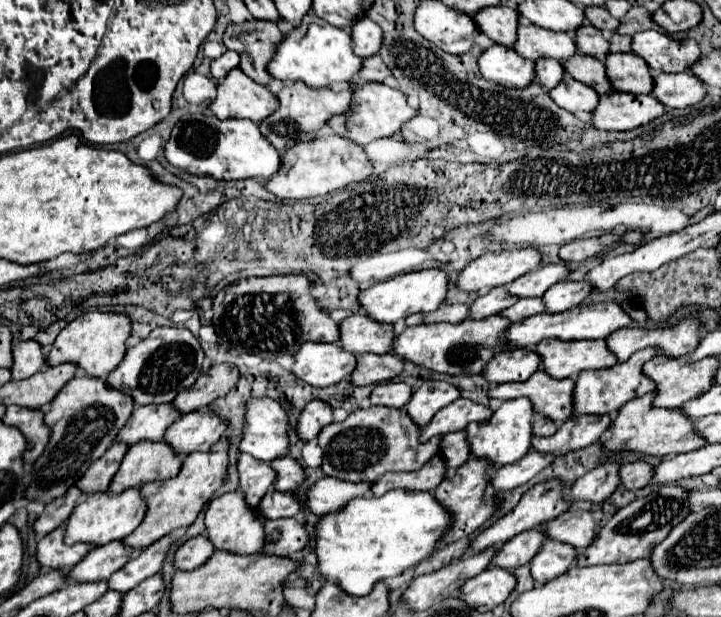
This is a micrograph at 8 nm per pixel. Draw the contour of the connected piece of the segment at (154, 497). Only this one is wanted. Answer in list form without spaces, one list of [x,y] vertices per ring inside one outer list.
[[[222,437],[204,453],[198,451],[198,453],[186,455],[182,461],[180,473],[174,479],[158,481],[158,483],[152,481],[152,483],[142,485],[142,495],[146,495],[146,499],[150,499],[150,507],[146,507],[146,519],[142,521],[142,527],[138,527],[138,531],[134,531],[126,539],[122,539],[122,543],[128,545],[130,549],[134,549],[134,553],[138,553],[174,529],[190,527],[196,521],[202,507],[210,501],[212,493],[222,485],[226,467],[228,467],[228,441]]]

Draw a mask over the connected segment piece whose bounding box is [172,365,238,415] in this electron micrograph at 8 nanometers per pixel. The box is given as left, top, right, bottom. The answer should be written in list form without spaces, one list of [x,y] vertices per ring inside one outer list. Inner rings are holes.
[[[214,365],[210,371],[202,373],[194,387],[188,387],[186,391],[180,391],[178,399],[174,399],[174,409],[178,413],[186,415],[190,411],[198,411],[212,403],[214,399],[226,395],[234,383],[238,381],[238,369],[232,365]]]

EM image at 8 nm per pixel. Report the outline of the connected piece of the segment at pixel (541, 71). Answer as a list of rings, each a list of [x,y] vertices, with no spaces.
[[[556,59],[536,61],[536,79],[542,87],[546,87],[546,89],[556,87],[564,79],[564,75],[566,75],[566,71],[560,61],[556,61]]]

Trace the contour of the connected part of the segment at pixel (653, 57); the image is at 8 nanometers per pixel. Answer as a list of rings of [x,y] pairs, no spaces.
[[[642,31],[632,39],[632,51],[640,55],[652,71],[680,73],[690,71],[696,59],[702,55],[698,41],[684,39],[674,41],[666,33],[660,31]]]

